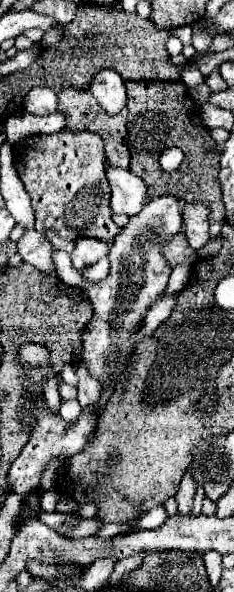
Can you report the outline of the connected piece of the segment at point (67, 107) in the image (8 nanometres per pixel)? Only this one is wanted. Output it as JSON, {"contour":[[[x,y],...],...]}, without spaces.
{"contour":[[[67,88],[59,92],[59,106],[57,112],[61,112],[65,116],[65,128],[69,128],[71,132],[81,132],[81,130],[89,130],[89,132],[97,132],[107,148],[107,162],[113,168],[123,168],[129,170],[131,164],[131,152],[127,146],[127,108],[121,110],[115,116],[105,114],[99,104],[95,102],[93,94],[89,90],[77,90],[77,88]]]}

